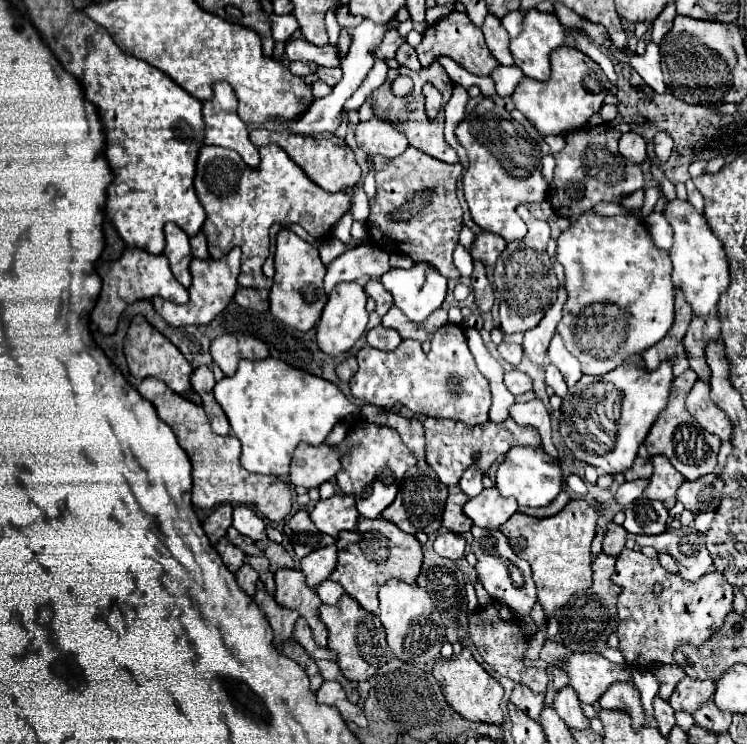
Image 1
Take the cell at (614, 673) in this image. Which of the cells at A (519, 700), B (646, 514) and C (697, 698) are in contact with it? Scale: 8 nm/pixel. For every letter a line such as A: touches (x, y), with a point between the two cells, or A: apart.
A: apart
B: apart
C: apart

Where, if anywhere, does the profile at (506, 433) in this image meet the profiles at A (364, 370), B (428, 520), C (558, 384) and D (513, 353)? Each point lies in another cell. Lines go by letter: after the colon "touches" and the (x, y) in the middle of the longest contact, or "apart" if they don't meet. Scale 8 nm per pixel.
A: touches (456, 420)
B: touches (435, 474)
C: apart
D: apart

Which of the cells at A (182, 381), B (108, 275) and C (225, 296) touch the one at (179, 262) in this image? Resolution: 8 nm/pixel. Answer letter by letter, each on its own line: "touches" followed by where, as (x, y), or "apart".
A: apart
B: touches (171, 272)
C: touches (189, 272)

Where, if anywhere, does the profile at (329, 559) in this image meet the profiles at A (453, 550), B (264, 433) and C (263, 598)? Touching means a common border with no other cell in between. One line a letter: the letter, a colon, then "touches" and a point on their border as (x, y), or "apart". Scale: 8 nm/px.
A: apart
B: apart
C: apart

